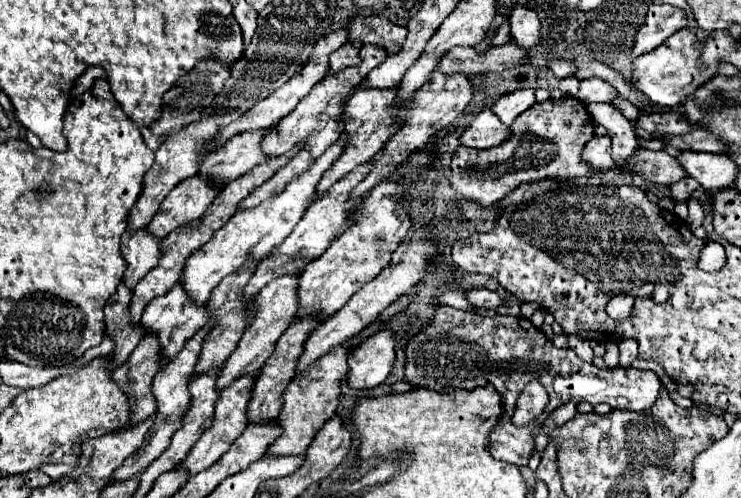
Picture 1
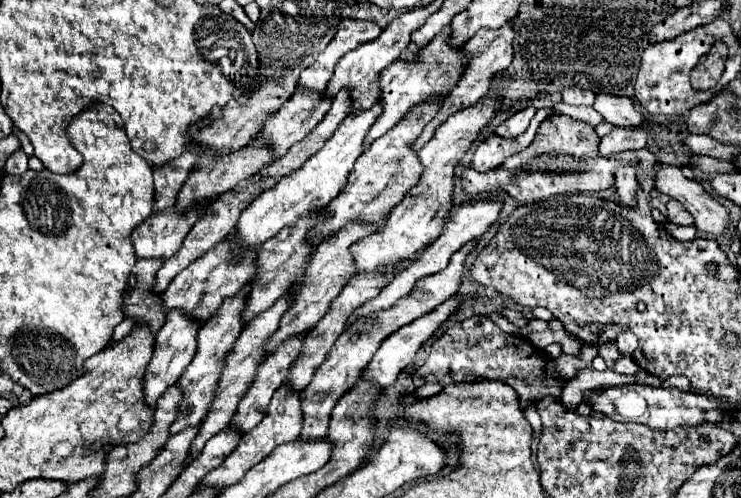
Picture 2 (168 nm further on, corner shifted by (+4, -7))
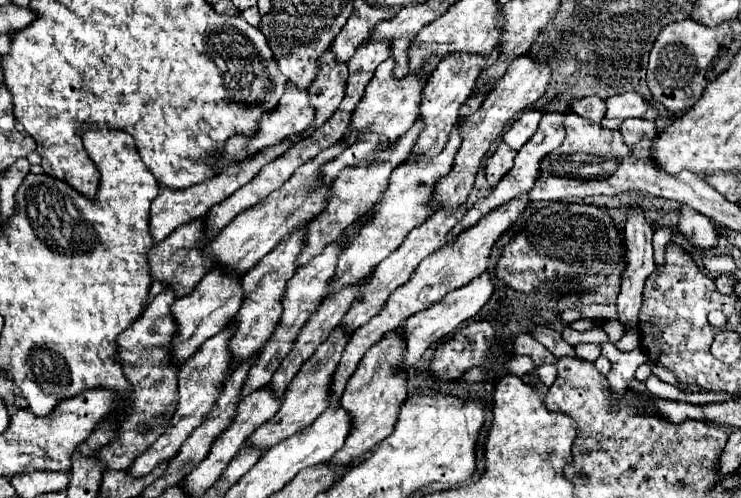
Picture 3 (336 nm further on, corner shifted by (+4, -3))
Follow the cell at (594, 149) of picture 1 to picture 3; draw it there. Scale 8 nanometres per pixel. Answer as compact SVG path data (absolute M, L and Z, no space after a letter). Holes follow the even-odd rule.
M630 118L630 120L624 120L622 126L620 126L620 134L622 134L622 140L626 144L636 144L644 138L650 138L654 140L656 138L656 126L654 122L650 120L638 120L638 118Z

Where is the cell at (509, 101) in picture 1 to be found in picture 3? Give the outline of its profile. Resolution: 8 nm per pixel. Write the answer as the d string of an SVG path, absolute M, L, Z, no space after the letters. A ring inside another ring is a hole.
M524 110L522 116L504 132L502 140L504 140L510 148L520 150L522 144L528 142L530 136L536 132L540 118L542 118L542 112L540 112L540 110Z

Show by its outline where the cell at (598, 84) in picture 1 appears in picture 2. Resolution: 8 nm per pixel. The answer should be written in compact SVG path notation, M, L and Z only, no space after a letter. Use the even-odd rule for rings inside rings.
M596 94L594 108L602 114L606 122L612 126L640 126L644 122L642 112L634 106L628 96L614 96L614 94Z

